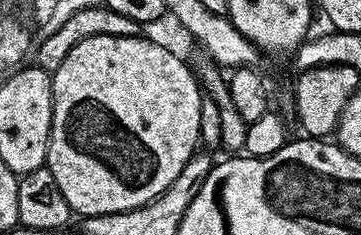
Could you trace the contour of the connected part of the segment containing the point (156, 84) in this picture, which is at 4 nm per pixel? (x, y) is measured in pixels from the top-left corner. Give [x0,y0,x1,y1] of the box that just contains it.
[45,33,204,218]

